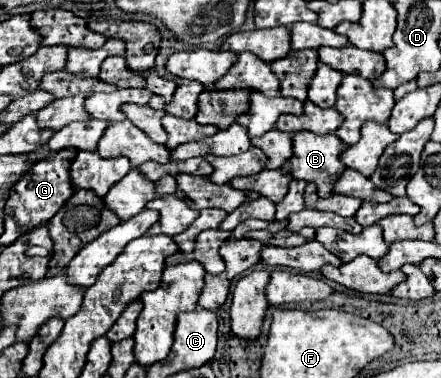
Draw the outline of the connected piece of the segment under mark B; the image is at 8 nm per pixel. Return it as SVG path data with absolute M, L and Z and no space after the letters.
M298 131L298 133L294 133L292 141L294 141L294 155L292 155L292 159L288 159L282 165L282 171L294 175L296 179L314 183L318 187L318 195L320 197L330 197L336 181L340 179L340 175L346 169L346 165L340 161L340 153L348 145L344 141L340 141L340 137L336 137L334 133L318 135L318 133L310 133L310 131Z

